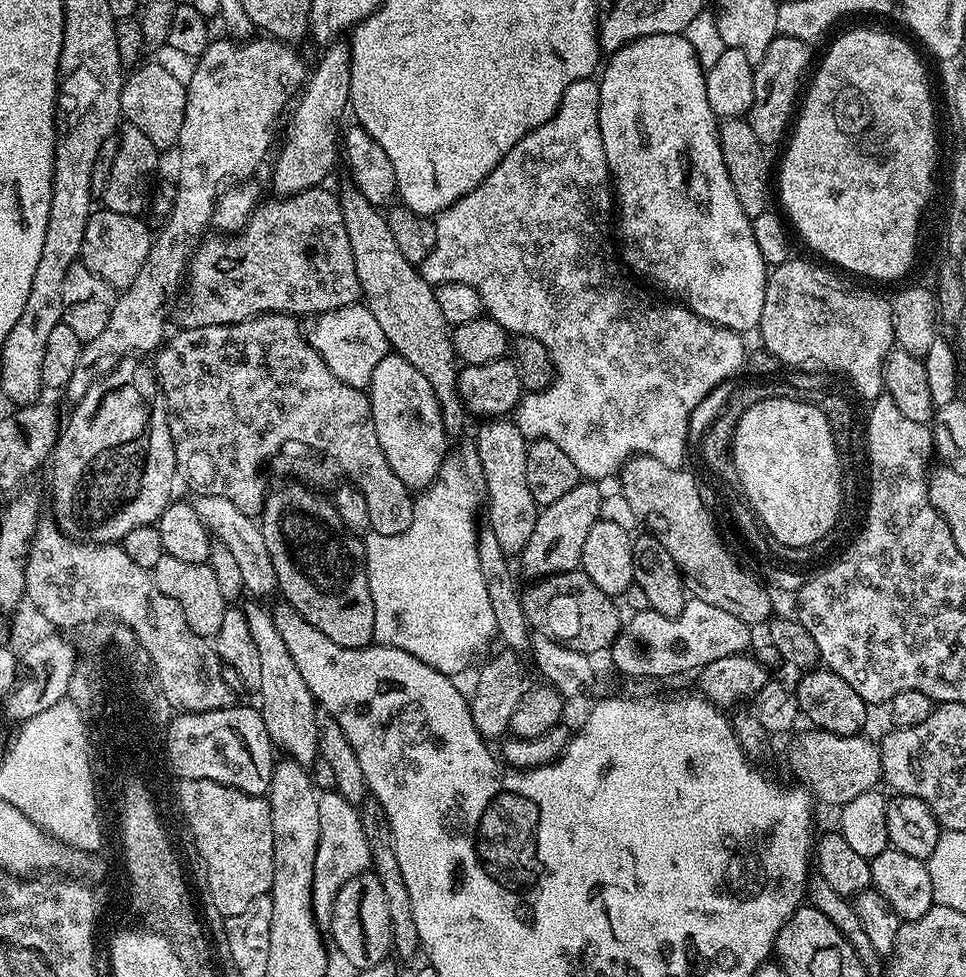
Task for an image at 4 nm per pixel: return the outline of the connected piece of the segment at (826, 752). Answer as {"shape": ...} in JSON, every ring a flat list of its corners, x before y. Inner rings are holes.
{"shape":[[819,730,807,731,791,741,796,748,792,770,804,768,808,784,816,784,820,790,819,803,843,806,846,802,858,798,858,794,873,791,881,783,880,750,875,739,869,739,864,734,839,736]]}

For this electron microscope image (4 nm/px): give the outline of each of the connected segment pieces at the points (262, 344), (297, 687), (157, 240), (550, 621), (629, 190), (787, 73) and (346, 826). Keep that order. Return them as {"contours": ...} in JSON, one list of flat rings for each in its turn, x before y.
{"contours":[[[266,312,263,316,255,316,249,320,243,320,237,324,215,324,214,326,202,326,201,328,184,328,180,330,180,333,176,337,169,339,167,343,163,345,155,353,154,359,154,371,156,373,156,379,160,385,160,395,164,397,164,407,168,409,168,425,170,426,170,438,174,442,174,454,176,455,176,471,181,481,185,480,190,487,193,488,193,493,201,496,217,496,218,498,226,498,230,502,234,502,234,506,238,506,238,510,242,510,242,514,256,518,259,517,260,512,264,509,264,498,266,495,266,487,264,488,264,472,268,472,272,468,272,464,277,464,280,468,285,468,288,472,301,472,302,475,308,476,312,472,312,476,316,480,336,480,341,478,347,478,358,489,361,494,366,498,366,506,370,506,370,522,372,523,371,531,382,534,383,536,393,536,394,534,402,534,410,526,412,521,412,510,414,507,413,493,405,487,404,483,400,481,398,476,394,474,394,470,390,470,390,464,386,462,386,454,382,450,382,446,378,442,378,430,374,430,374,418,372,417,372,402,371,399,361,389,350,386,346,382,342,382,336,375,330,370,330,366,326,366,326,362,322,362,322,358,316,350,308,345,308,339,304,337,302,331,302,324,295,316,290,316,286,312]],[[252,602,256,604,247,604,245,603,243,605,244,614,246,616,246,622,250,626,250,638,254,638,254,646,258,646,258,663,262,665,262,682,260,683,260,687,258,689,258,695,261,696,261,700,258,701,259,704,259,710,262,714,262,718,266,722,266,730,270,734,270,738,272,739,273,745,277,749,280,748,285,757,291,758,293,760,297,760,302,765,305,766,312,766,315,764,315,762,318,759,318,753,320,751,320,743,318,742,318,726,316,725,316,714,318,711,318,705,316,700,313,698,313,696,310,694,310,690,306,686,306,682,304,679,302,679,302,674,298,674,298,666,294,666,294,658,290,658,290,650,286,650,286,642,282,642,282,634,278,634,278,626,274,626,274,620,272,618,272,613,269,611,269,609,266,607,263,608,263,603,260,602]],[[213,39,195,61,196,69,186,80,185,118,178,141,180,178,175,181,176,201,166,217,168,225,155,233,150,254,146,262,142,262,142,270,138,270,138,278,117,295,106,330,81,347,78,367,66,389,69,401,84,397,86,390,113,367,117,358,144,354,140,352,152,354,165,343,168,299,185,283,194,245,205,235,204,227,209,227,217,196,226,182,239,182,257,175,256,167,263,162,272,144,271,128,283,114,284,107,286,112,290,101,303,89,306,68,304,72,299,54,292,49,295,47,283,40,256,39,243,42]],[[582,570,558,573,537,579,520,592,520,605,528,627,541,632,562,647,587,654,611,649,622,627,622,616,616,609,617,601,602,594,594,582]],[[679,32,643,36,640,40,622,46,607,57,598,76,600,129,602,130,602,146,610,173,610,183,614,189,614,204,618,209,618,220,620,216,618,248,622,253,623,263,637,277,645,276,646,279,653,280,658,287,673,292,676,295,673,297,679,303,687,306,691,312,698,314,703,320,708,320,712,324,721,324,722,327,741,334,748,334,751,328,752,331,759,329,760,319,762,318,762,302,766,298,764,288,768,284,770,268,769,265,765,264,762,254,758,251,758,242,754,242,754,234,752,233,752,221,742,210,742,202,738,202,738,194,734,194,730,174,726,174,726,162,722,158,722,146,720,145,718,118,710,110,710,102,706,98,705,75,706,69,696,57,694,46,690,44,684,34]],[[778,34,774,42,770,42,762,62,755,65,754,102,750,106,746,119,754,134,758,134,758,138,765,146,772,146,780,139,783,141,789,131,790,121,797,111,798,97,802,92,800,79,803,78,804,71,812,60,812,52,808,48,811,48,809,41]],[[321,791,318,802,318,850,314,854,314,882,312,883,312,910,317,921,328,922,332,918,332,904,338,890,358,874,369,871,372,866,372,851,362,826,360,808,346,802,336,791]]]}

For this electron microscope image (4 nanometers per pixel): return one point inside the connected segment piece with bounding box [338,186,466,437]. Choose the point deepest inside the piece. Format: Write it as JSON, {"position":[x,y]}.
{"position":[406,307]}

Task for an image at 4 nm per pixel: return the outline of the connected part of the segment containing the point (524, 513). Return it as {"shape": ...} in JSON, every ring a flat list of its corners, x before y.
{"shape":[[506,418,485,421,476,436,476,450,488,492,488,527,494,532,502,550,509,556,519,555,532,534,540,506,534,502,526,477,527,437]]}

